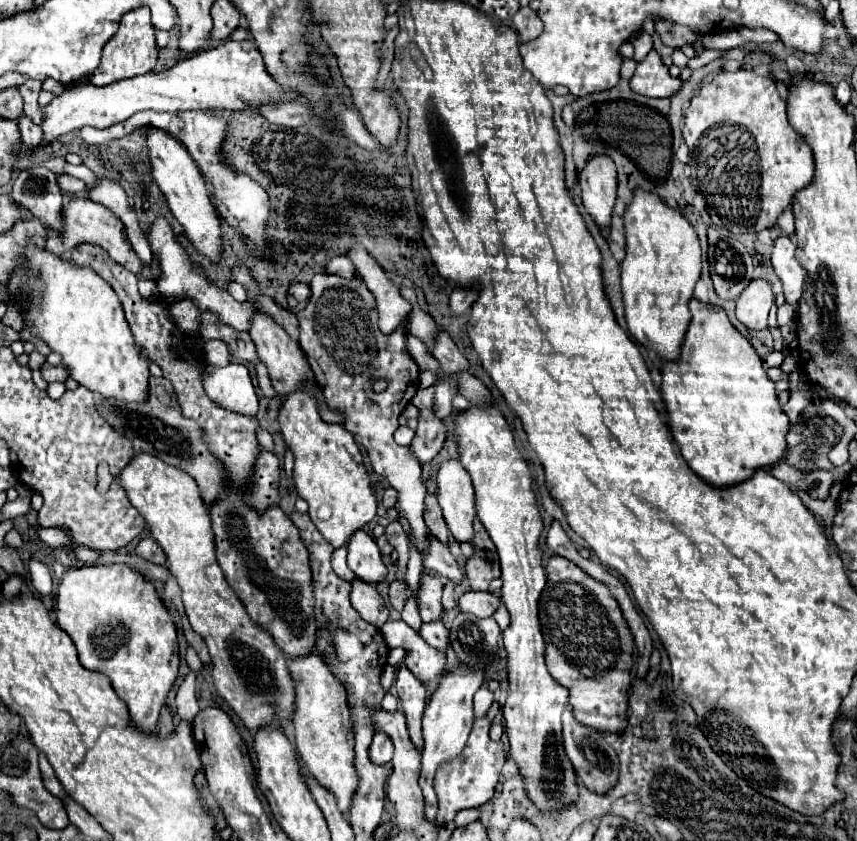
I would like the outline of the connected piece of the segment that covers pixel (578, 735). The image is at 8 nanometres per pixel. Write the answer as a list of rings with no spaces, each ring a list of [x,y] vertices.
[[[571,711],[563,713],[563,739],[565,739],[565,751],[577,771],[577,777],[581,779],[581,783],[597,795],[609,793],[619,781],[619,757],[617,757],[615,749],[605,743],[603,735],[599,731],[593,731],[591,727],[577,723],[573,719]]]

